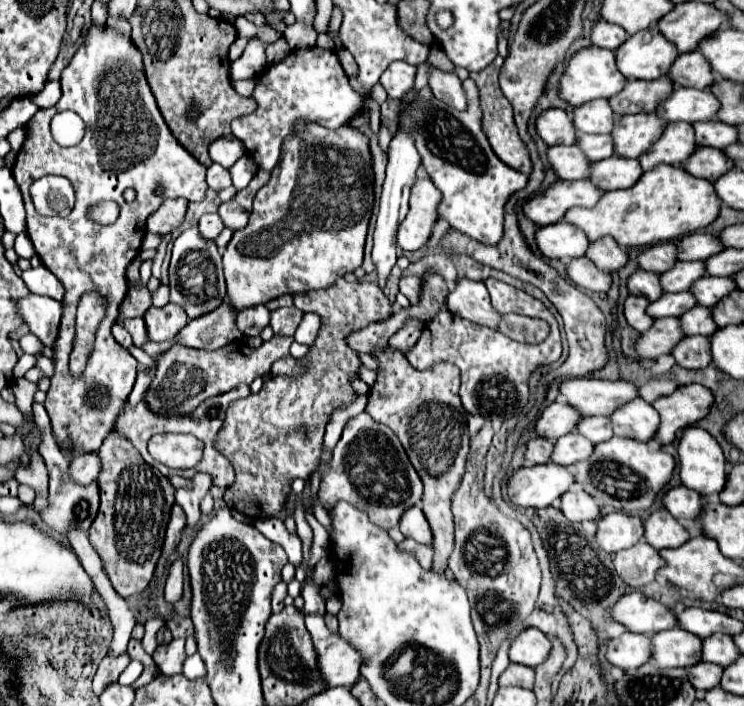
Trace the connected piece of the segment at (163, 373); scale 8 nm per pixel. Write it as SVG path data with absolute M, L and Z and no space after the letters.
M274 335L270 341L264 341L258 349L250 347L246 341L232 341L230 345L220 347L216 351L196 351L172 345L158 359L156 375L146 393L146 403L156 415L186 415L208 397L222 395L234 389L238 383L250 385L256 377L268 375L274 361L290 355L288 349L292 341L292 337Z

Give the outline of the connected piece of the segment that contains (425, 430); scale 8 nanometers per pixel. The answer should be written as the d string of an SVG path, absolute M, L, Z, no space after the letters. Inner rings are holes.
M386 347L374 353L380 361L378 379L368 397L368 413L374 421L388 425L402 441L412 465L422 475L424 497L422 509L434 533L434 573L444 573L448 557L454 551L454 523L452 523L452 495L462 483L466 455L470 447L466 411L458 397L460 371L452 363L438 363L430 371L410 367L400 351Z

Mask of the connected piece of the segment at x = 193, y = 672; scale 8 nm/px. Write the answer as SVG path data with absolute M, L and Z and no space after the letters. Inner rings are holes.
M196 653L184 661L184 675L190 679L198 679L206 675L206 667L202 663L202 657Z

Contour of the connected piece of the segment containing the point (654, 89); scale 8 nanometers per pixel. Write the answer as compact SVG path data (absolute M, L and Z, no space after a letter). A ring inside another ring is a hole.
M660 77L656 81L628 81L620 93L610 97L610 105L618 115L654 113L672 91L674 83L670 77Z

